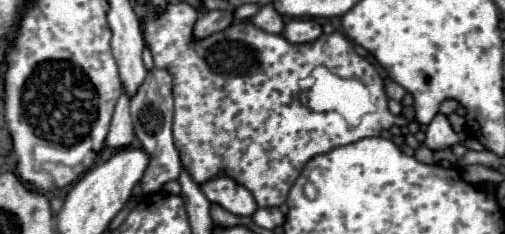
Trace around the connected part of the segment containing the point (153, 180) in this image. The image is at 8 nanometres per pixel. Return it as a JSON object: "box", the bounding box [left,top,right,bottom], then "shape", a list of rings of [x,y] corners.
{"box":[130,69,182,193],"shape":[[[164,69],[148,71],[148,77],[146,77],[144,85],[132,97],[130,111],[132,111],[132,121],[134,121],[134,133],[142,141],[142,147],[144,147],[144,151],[150,157],[150,163],[148,163],[148,167],[144,171],[142,181],[140,181],[142,193],[162,191],[162,185],[168,183],[168,181],[178,179],[180,171],[182,171],[180,155],[178,155],[178,151],[174,147],[172,133],[170,133],[170,121],[172,121],[172,113],[174,113],[172,75],[168,71],[164,71]]]}

